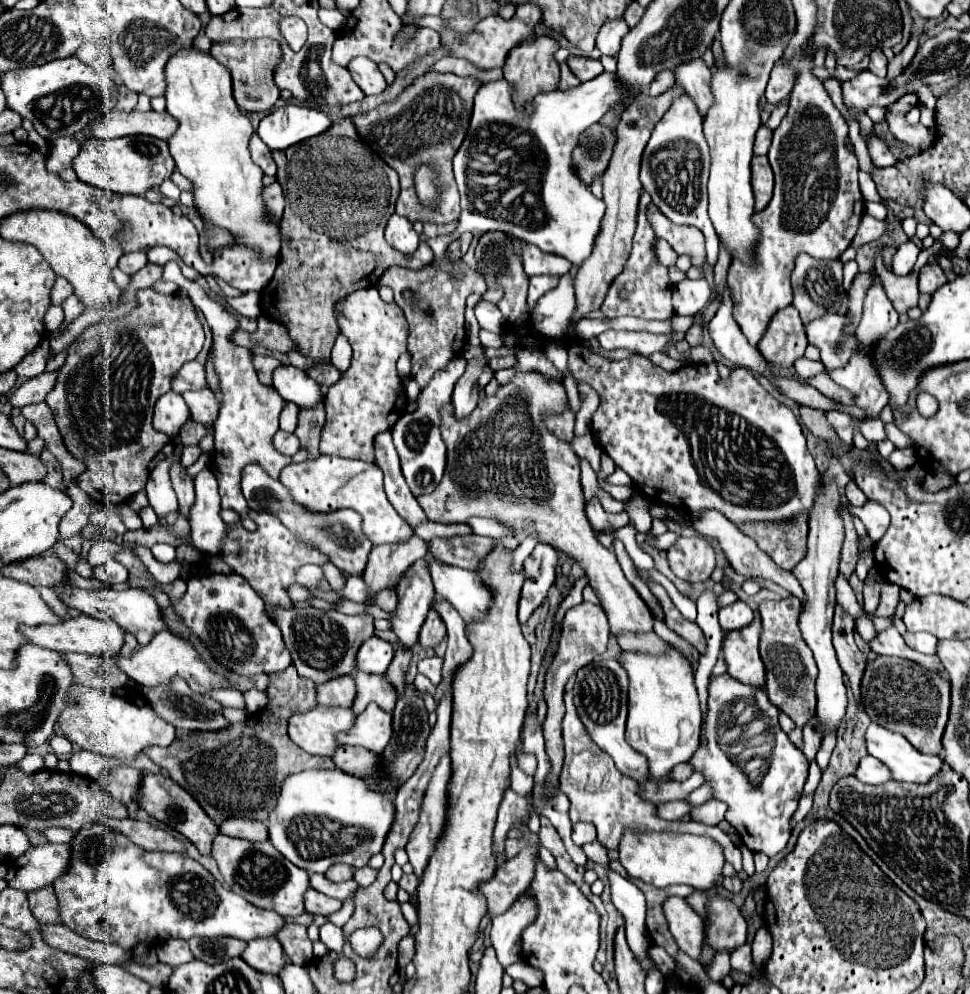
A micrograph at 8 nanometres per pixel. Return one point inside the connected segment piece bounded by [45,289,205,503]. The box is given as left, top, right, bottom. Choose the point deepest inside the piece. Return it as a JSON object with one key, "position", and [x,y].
{"position":[103,400]}

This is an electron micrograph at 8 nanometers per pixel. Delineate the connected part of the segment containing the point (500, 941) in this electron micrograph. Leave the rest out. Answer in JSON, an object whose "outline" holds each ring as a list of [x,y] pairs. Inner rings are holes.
{"outline":[[[523,897],[515,901],[507,913],[499,915],[499,919],[491,921],[491,945],[497,951],[497,961],[503,967],[517,963],[521,959],[519,951],[519,931],[531,923],[531,915],[535,915],[535,907],[531,907],[531,899]]]}

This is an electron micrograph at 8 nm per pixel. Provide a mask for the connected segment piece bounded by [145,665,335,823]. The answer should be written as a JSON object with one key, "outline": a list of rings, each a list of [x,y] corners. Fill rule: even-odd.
{"outline":[[[289,665],[285,671],[269,675],[269,687],[265,693],[269,697],[267,707],[241,723],[223,727],[219,731],[189,731],[187,735],[177,737],[169,747],[145,749],[145,755],[153,763],[165,767],[169,777],[191,793],[191,797],[197,799],[197,803],[215,823],[221,823],[227,817],[265,821],[275,805],[279,783],[291,771],[335,767],[329,757],[305,753],[301,747],[293,745],[287,735],[287,719],[295,711],[307,711],[317,705],[315,683],[299,677],[295,667]]]}

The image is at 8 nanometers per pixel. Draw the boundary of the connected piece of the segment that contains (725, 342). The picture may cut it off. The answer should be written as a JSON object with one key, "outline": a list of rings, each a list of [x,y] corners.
{"outline":[[[725,285],[723,295],[721,295],[721,305],[719,305],[715,317],[709,321],[709,335],[715,343],[715,347],[731,363],[767,377],[767,365],[761,359],[761,353],[757,351],[757,347],[749,345],[747,337],[741,333],[739,325],[735,323],[731,311],[733,311],[733,301],[731,301],[729,287]]]}

